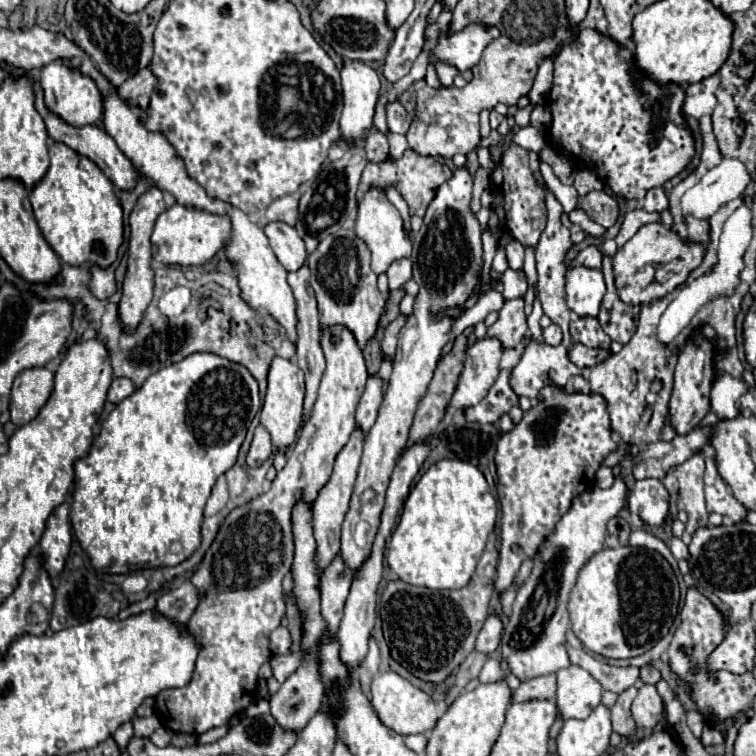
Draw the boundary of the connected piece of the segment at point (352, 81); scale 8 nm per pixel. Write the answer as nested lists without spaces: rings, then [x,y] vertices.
[[[344,61],[340,77],[344,95],[344,111],[340,119],[342,135],[348,139],[366,137],[372,129],[380,79],[376,71],[362,61]]]

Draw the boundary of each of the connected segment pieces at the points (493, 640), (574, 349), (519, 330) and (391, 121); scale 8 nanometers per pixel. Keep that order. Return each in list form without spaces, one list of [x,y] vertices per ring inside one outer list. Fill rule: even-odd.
[[[488,615],[478,639],[476,639],[476,651],[480,653],[492,653],[500,645],[502,635],[502,619],[500,615]]]
[[[574,343],[568,351],[568,359],[576,365],[576,367],[594,367],[598,365],[598,355],[600,359],[606,359],[610,355],[610,351],[604,349],[590,349],[582,343]]]
[[[524,299],[506,301],[498,321],[488,329],[488,337],[496,337],[502,341],[502,347],[516,347],[526,333],[526,313],[524,313]]]
[[[398,99],[386,105],[386,117],[388,117],[388,127],[392,133],[406,133],[412,123],[408,117],[408,111]]]

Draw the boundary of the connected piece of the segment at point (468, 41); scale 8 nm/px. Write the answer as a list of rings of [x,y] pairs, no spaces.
[[[472,23],[466,29],[444,35],[432,55],[440,61],[454,65],[458,71],[468,71],[476,61],[480,61],[480,53],[484,47],[496,39],[500,31],[496,27],[484,27],[480,23]]]

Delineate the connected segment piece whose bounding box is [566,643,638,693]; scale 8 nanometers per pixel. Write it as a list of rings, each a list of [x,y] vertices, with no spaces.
[[[566,643],[568,649],[568,657],[574,665],[580,665],[584,669],[588,669],[588,673],[592,673],[592,677],[596,677],[600,681],[600,685],[608,691],[614,693],[622,693],[624,689],[632,687],[638,679],[638,667],[612,667],[608,663],[596,661],[594,657],[588,657],[584,651],[576,651]]]

